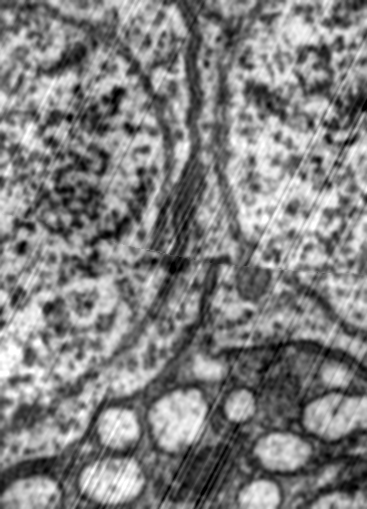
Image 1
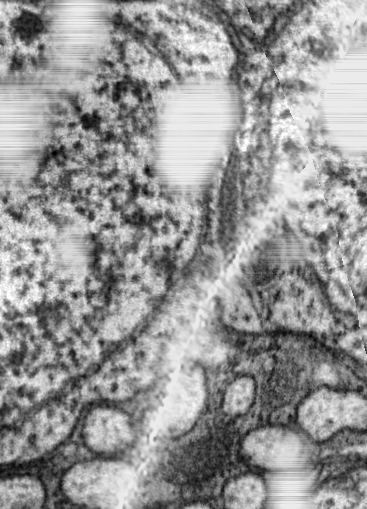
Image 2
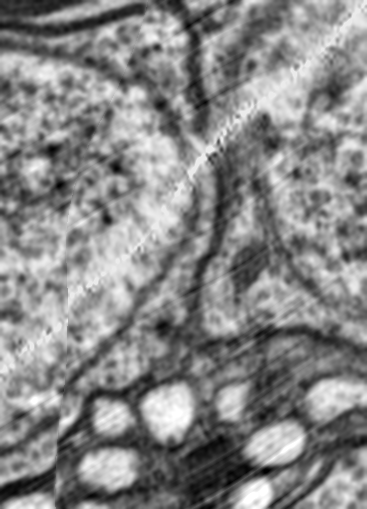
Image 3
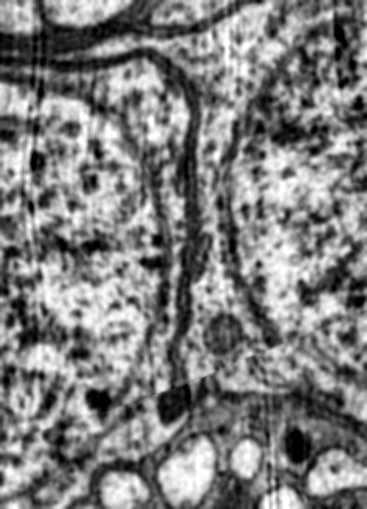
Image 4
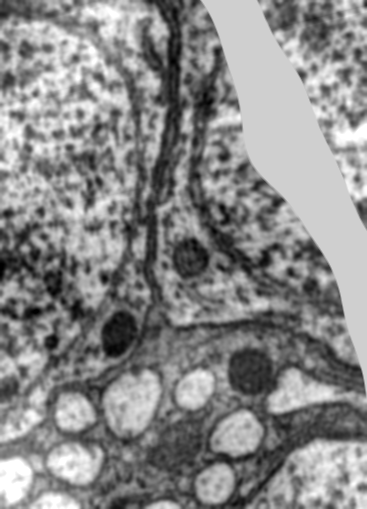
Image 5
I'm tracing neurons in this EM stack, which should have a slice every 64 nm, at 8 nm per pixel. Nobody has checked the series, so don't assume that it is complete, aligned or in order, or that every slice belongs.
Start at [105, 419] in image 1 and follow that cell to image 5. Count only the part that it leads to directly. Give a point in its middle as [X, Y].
[74, 413]

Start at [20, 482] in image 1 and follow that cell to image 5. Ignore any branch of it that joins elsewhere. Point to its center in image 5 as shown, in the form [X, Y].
[9, 481]

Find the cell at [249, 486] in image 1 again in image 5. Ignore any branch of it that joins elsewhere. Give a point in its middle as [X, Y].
[217, 483]

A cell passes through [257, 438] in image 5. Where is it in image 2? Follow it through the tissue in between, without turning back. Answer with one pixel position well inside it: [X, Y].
[273, 448]

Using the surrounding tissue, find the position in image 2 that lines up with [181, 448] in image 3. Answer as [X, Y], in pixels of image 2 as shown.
[187, 437]

